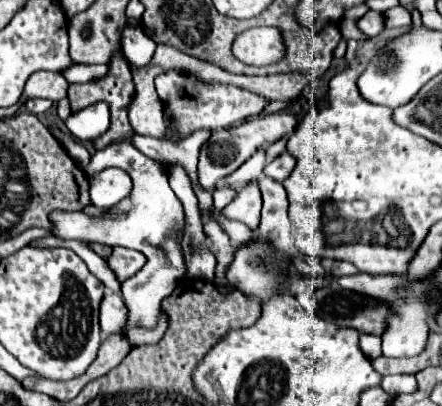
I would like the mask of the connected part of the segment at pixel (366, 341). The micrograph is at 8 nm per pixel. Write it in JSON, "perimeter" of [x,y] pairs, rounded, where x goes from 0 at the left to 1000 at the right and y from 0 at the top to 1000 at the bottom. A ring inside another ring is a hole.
{"perimeter":[[[817,823],[817,862],[826,862],[826,872],[835,872],[835,882],[862,877],[862,828]]]}

